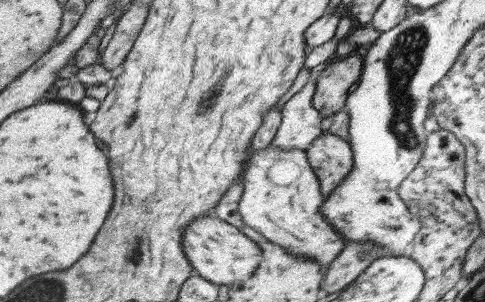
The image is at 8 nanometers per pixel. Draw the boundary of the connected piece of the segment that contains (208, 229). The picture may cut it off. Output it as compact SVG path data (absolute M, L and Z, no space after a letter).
M214 214L193 219L183 229L181 242L194 273L217 286L231 286L234 282L247 280L262 259L260 246L256 242L250 240L235 225L217 218Z

